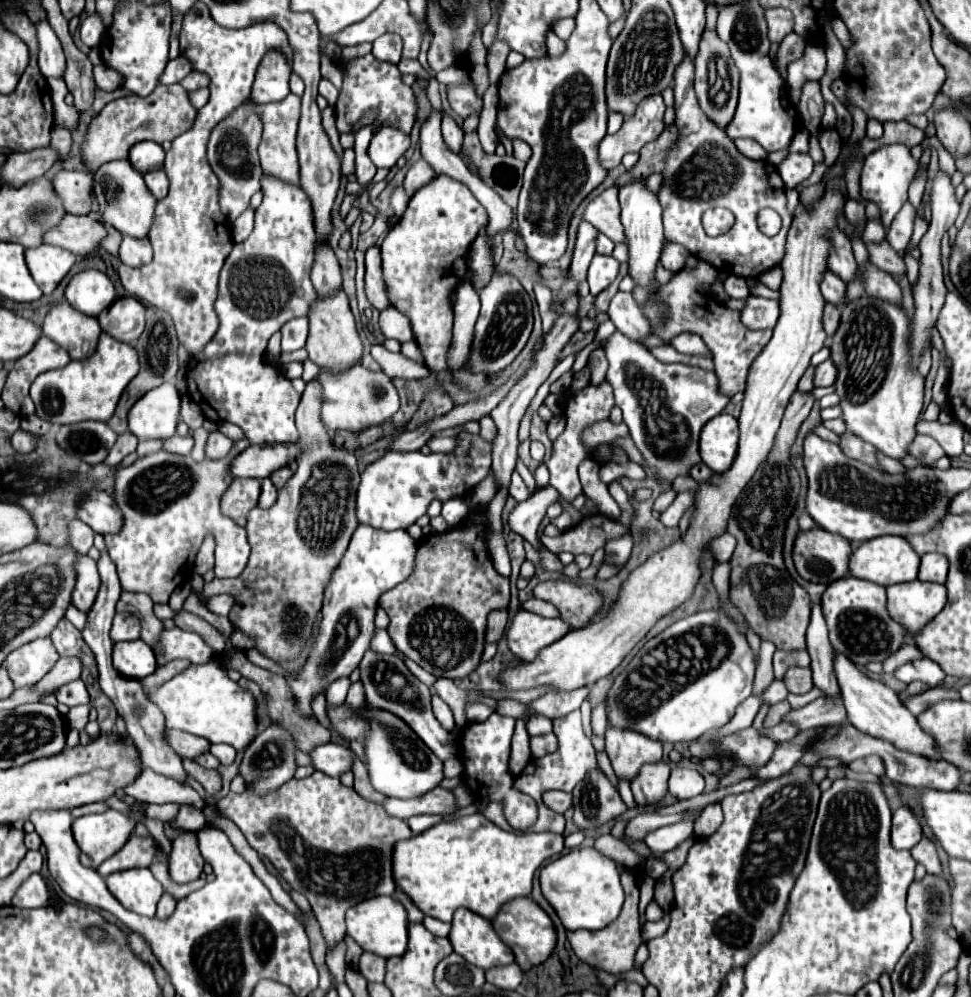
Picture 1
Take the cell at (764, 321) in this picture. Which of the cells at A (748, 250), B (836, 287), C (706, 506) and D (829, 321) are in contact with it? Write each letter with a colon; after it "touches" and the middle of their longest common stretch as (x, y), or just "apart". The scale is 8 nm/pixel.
A: apart
B: apart
C: touches (778, 315)
D: apart

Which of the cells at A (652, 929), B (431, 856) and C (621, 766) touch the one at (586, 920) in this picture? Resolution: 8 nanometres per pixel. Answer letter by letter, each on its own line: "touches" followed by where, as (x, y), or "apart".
A: apart
B: touches (558, 855)
C: apart

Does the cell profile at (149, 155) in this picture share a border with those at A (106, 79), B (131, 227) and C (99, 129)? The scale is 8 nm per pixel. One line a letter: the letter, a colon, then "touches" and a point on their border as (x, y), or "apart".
A: apart
B: touches (132, 167)
C: touches (140, 141)

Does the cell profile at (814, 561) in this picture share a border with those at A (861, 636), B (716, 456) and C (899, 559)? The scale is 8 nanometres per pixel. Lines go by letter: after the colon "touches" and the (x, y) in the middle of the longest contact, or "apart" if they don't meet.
A: touches (838, 578)
B: apart
C: touches (849, 560)

